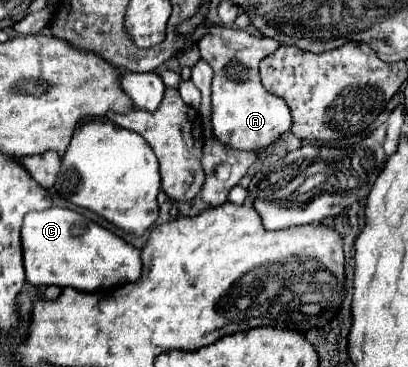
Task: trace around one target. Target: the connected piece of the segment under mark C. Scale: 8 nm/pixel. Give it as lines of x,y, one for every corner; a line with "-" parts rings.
49,207
25,215
21,229
23,267
31,285
73,287
77,291
107,291
131,283
141,275
139,249
103,229
73,209

